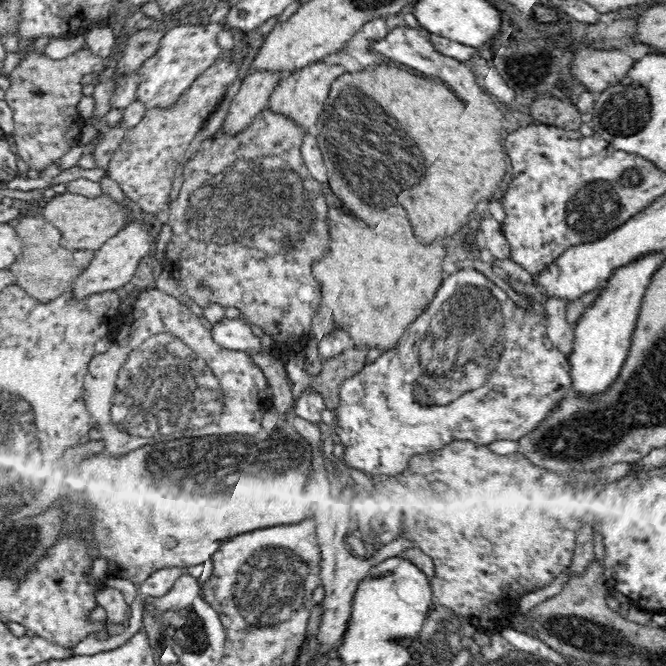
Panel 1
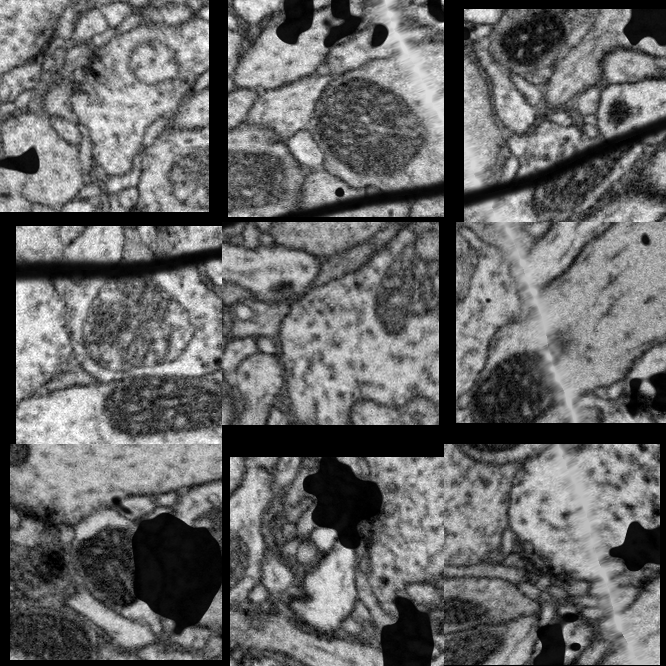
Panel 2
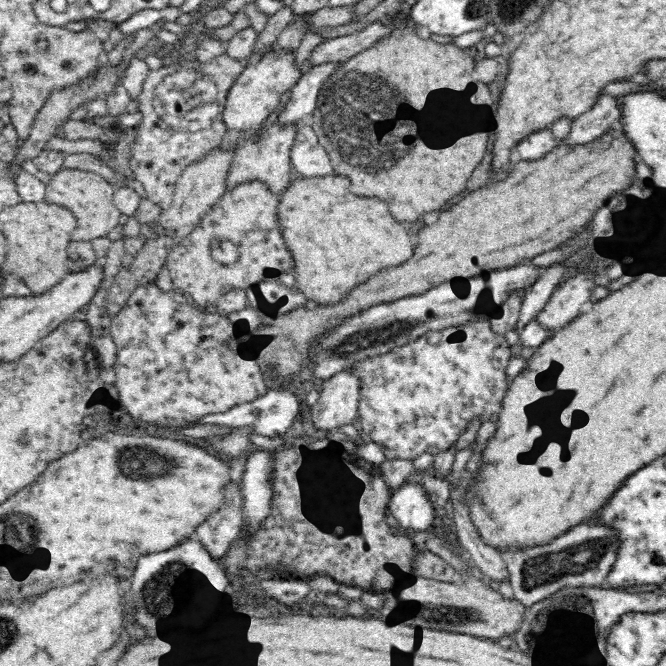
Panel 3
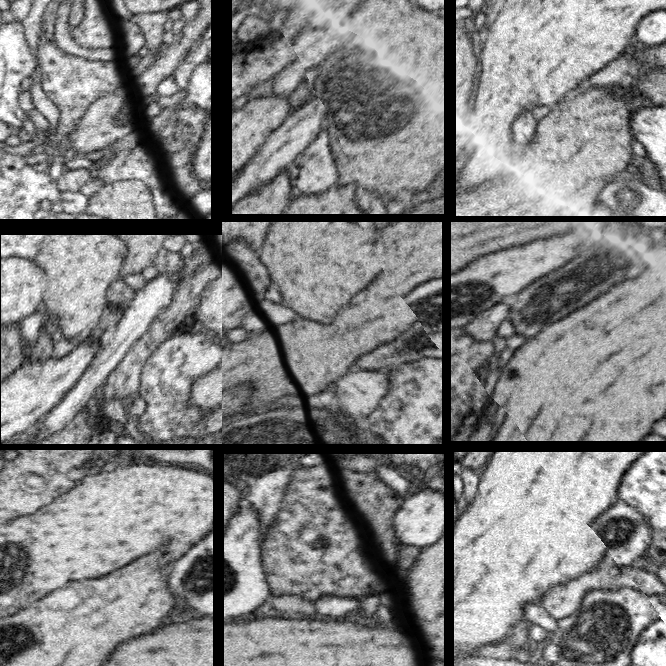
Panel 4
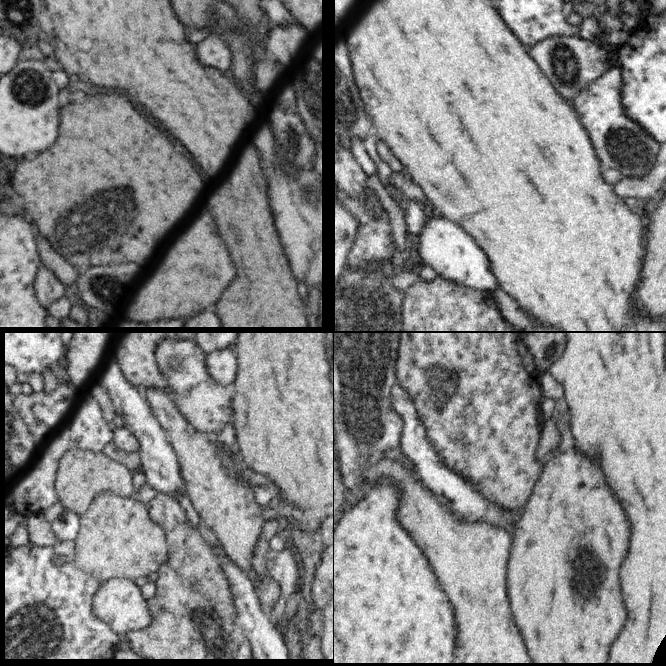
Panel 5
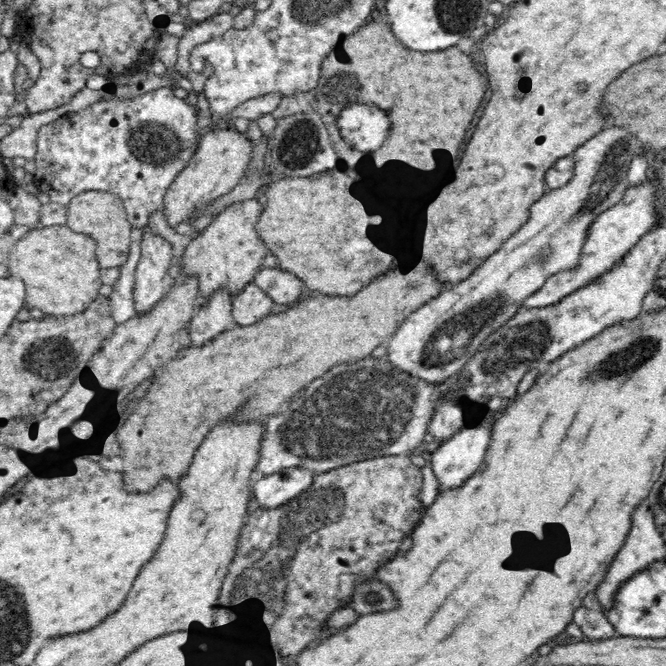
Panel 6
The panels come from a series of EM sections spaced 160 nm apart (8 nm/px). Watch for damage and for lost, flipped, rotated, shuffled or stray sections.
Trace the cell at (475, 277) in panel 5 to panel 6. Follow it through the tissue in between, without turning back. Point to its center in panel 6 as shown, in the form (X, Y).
(458, 459)

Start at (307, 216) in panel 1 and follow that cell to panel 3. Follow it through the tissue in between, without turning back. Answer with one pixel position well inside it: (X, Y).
(248, 216)

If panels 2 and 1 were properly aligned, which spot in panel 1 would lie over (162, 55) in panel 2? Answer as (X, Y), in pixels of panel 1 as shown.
(189, 92)

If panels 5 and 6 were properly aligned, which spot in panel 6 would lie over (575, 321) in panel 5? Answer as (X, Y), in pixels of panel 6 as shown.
(430, 614)

